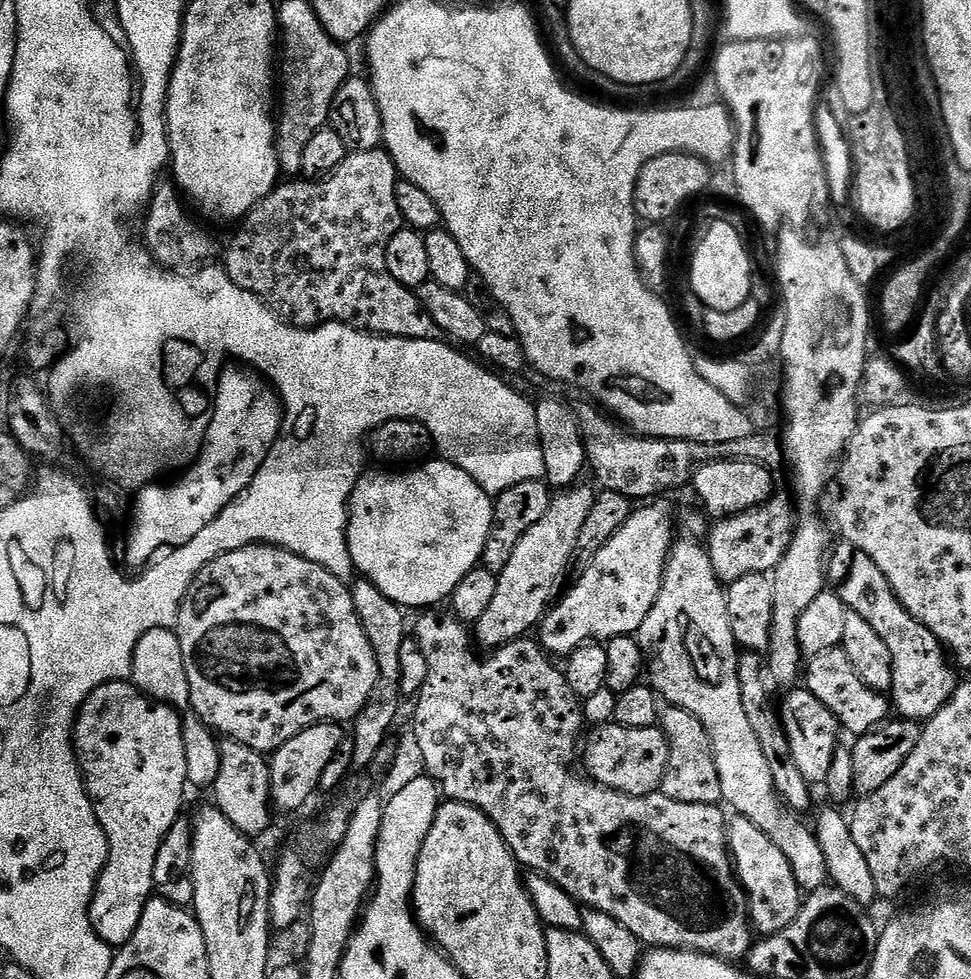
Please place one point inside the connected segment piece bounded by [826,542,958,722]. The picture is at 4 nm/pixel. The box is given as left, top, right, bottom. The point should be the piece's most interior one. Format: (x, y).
(922, 681)

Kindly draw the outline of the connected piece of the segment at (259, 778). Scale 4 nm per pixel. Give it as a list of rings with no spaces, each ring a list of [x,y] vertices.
[[[227,738],[219,741],[221,750],[221,766],[218,778],[210,787],[210,792],[216,795],[215,807],[226,814],[229,822],[238,831],[249,838],[257,838],[272,824],[272,787],[270,774],[272,769],[269,761],[261,753],[250,750],[250,746],[242,746],[242,742]]]

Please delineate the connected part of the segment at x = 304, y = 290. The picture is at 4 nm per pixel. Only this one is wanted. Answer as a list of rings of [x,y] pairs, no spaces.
[[[379,147],[374,150],[349,152],[342,166],[338,166],[338,170],[334,170],[330,176],[320,179],[300,178],[295,182],[284,182],[288,184],[281,183],[257,208],[253,208],[244,217],[237,227],[241,228],[233,234],[232,241],[228,244],[228,253],[225,254],[224,260],[222,256],[222,267],[228,272],[234,286],[242,286],[242,290],[260,297],[281,320],[285,320],[295,328],[315,328],[318,324],[348,324],[351,328],[358,328],[361,332],[371,332],[378,336],[397,336],[407,340],[440,340],[442,333],[438,322],[434,322],[434,318],[426,314],[415,291],[402,286],[402,282],[398,282],[395,278],[390,278],[390,270],[386,270],[386,246],[390,246],[390,238],[394,238],[394,234],[398,234],[398,230],[405,227],[402,214],[398,210],[397,179],[396,163],[392,161],[392,155],[383,147]]]

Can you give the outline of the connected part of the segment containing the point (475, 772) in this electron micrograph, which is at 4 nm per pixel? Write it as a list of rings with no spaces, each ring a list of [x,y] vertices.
[[[428,610],[417,616],[420,617],[417,618],[416,624],[414,620],[414,639],[426,658],[428,669],[426,682],[415,701],[417,704],[416,713],[412,716],[412,732],[416,735],[416,748],[420,751],[421,762],[424,763],[423,771],[439,786],[441,793],[449,801],[469,804],[482,810],[482,814],[486,814],[486,818],[494,822],[498,834],[502,834],[506,846],[514,854],[521,869],[550,878],[550,882],[562,886],[562,890],[566,890],[566,894],[573,896],[577,904],[584,908],[597,908],[602,910],[602,914],[610,914],[610,918],[618,918],[618,922],[622,922],[622,926],[626,926],[630,934],[638,937],[641,945],[684,948],[687,952],[701,952],[729,962],[743,961],[752,949],[754,929],[750,919],[748,895],[744,893],[743,886],[736,878],[736,870],[732,867],[732,855],[728,853],[725,809],[714,804],[674,802],[674,798],[666,798],[661,791],[651,792],[648,796],[623,796],[620,792],[595,784],[579,771],[576,773],[572,767],[575,764],[577,767],[582,737],[586,732],[586,721],[581,715],[582,700],[567,684],[565,673],[552,665],[553,657],[540,647],[539,639],[512,640],[509,644],[503,644],[480,657],[481,653],[474,647],[469,629],[455,616],[443,616],[440,610]]]

